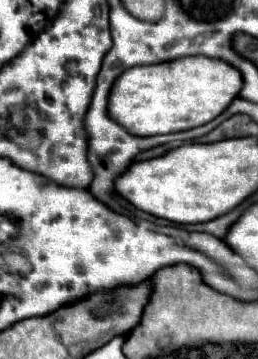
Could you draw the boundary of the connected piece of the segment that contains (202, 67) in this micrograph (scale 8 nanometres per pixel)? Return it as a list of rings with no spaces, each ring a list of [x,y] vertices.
[[[189,56],[173,62],[135,66],[125,70],[117,78],[117,84],[113,84],[109,112],[113,112],[113,120],[125,124],[125,128],[129,128],[135,136],[181,132],[217,118],[237,98],[241,84],[241,72],[235,66],[207,56]]]

